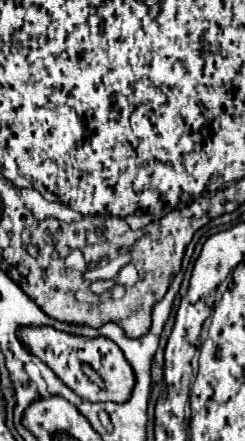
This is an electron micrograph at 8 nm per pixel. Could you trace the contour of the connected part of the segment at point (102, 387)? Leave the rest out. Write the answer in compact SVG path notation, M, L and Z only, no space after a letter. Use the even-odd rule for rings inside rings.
M24 327L18 331L20 341L24 341L30 351L40 357L76 395L98 403L98 401L128 401L128 393L132 393L132 385L136 377L132 373L132 365L124 361L124 353L120 347L108 337L78 337L54 327Z

